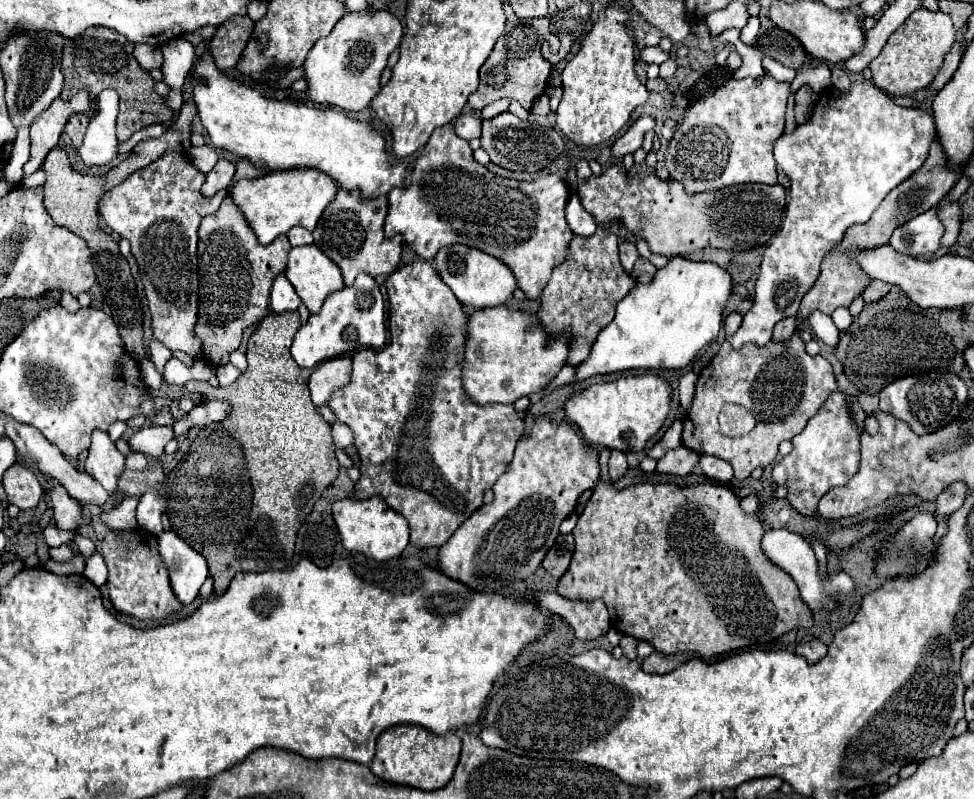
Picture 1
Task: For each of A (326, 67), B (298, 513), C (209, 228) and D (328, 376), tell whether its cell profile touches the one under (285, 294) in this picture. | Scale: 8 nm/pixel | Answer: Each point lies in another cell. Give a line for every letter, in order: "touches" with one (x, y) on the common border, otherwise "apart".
A: apart
B: touches (282, 312)
C: touches (271, 290)
D: apart

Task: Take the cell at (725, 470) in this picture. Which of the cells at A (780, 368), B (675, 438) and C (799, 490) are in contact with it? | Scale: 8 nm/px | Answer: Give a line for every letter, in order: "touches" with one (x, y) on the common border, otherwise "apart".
A: touches (721, 459)
B: apart
C: apart

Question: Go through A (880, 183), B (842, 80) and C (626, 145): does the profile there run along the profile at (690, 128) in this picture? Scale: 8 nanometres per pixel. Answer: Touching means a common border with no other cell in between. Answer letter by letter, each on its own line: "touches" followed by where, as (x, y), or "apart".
A: touches (772, 149)
B: apart
C: apart

